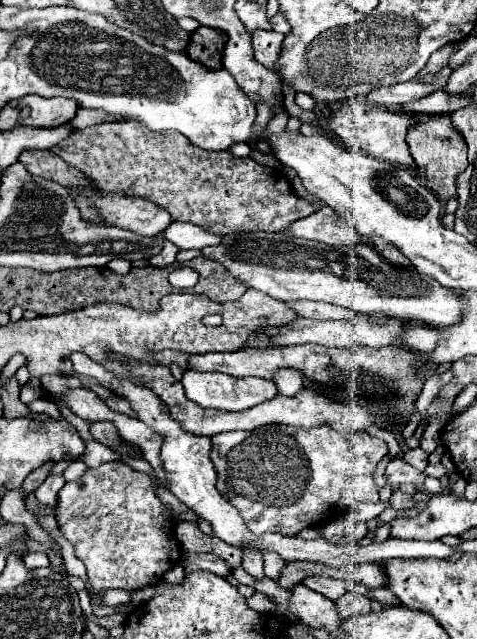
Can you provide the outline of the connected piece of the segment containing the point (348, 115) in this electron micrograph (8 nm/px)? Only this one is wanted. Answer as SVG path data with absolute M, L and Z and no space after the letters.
M372 103L345 104L342 109L332 117L330 129L352 149L364 151L366 155L390 161L390 163L402 163L412 167L414 161L410 159L408 147L406 147L406 131L410 125L410 117L404 111L390 109L384 105L372 105Z

